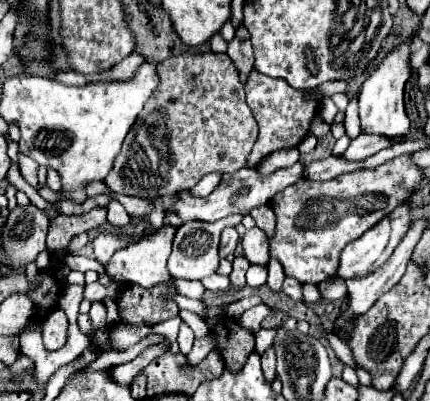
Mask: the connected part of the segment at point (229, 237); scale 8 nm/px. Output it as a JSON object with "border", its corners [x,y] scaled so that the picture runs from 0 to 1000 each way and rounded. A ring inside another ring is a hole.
{"border":[[[547,566],[523,571],[523,576],[519,576],[519,586],[514,586],[509,636],[514,636],[514,641],[528,641],[533,631],[542,631],[542,626],[547,626],[547,616],[551,616],[551,601],[556,601],[556,586],[551,586]]]}

